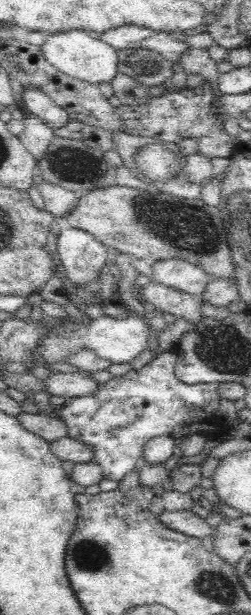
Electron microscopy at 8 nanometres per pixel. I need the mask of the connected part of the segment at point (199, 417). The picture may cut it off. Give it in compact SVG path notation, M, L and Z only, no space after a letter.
M175 349L157 353L140 369L131 369L123 376L114 376L92 395L76 396L57 410L68 427L68 437L93 447L93 462L103 469L104 478L120 483L127 472L140 466L143 447L151 438L169 434L179 445L182 438L201 434L208 439L223 436L228 430L217 416L219 383L187 384L175 376Z

